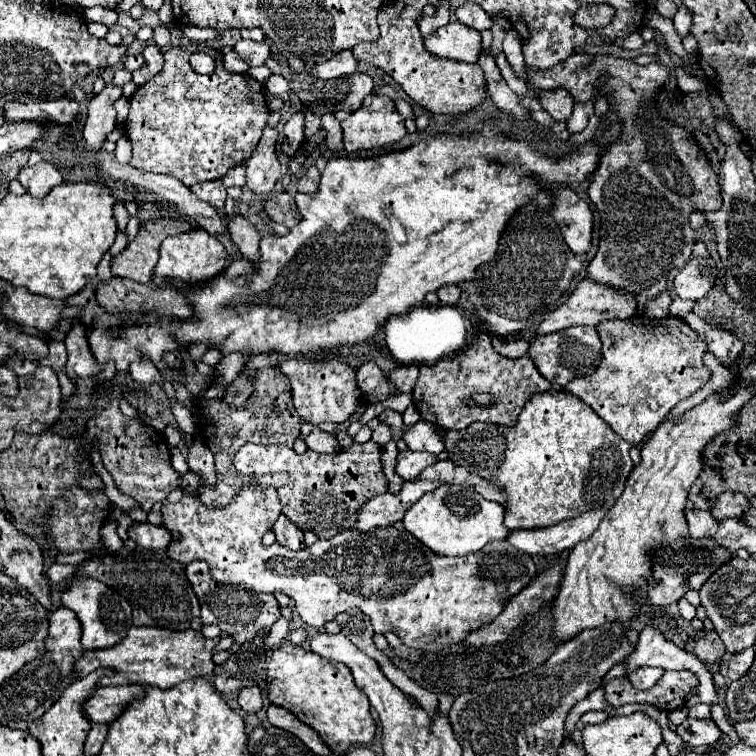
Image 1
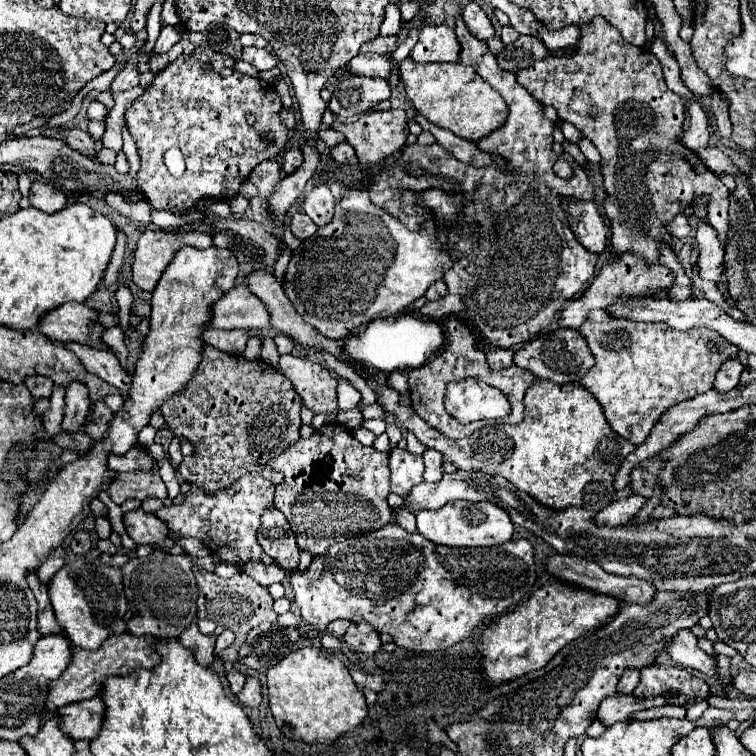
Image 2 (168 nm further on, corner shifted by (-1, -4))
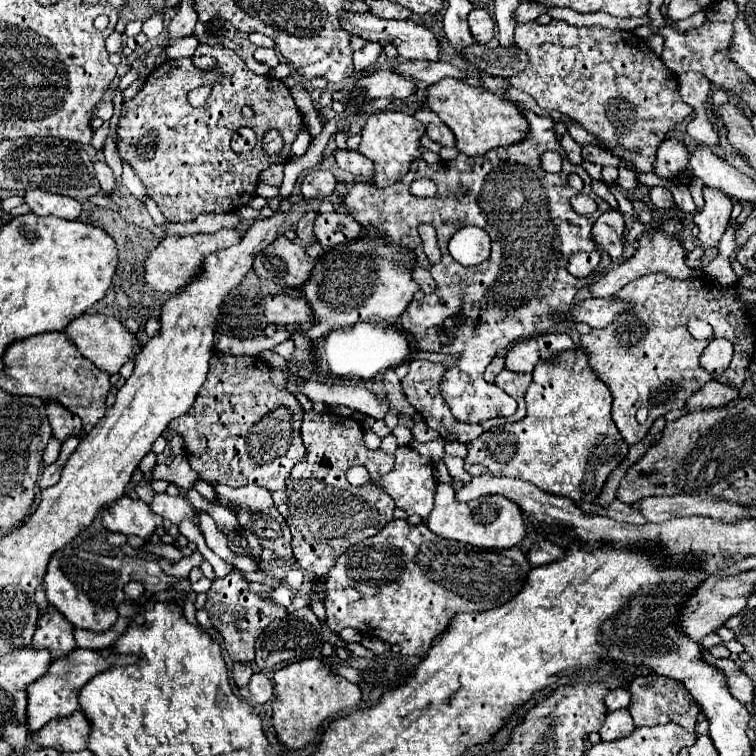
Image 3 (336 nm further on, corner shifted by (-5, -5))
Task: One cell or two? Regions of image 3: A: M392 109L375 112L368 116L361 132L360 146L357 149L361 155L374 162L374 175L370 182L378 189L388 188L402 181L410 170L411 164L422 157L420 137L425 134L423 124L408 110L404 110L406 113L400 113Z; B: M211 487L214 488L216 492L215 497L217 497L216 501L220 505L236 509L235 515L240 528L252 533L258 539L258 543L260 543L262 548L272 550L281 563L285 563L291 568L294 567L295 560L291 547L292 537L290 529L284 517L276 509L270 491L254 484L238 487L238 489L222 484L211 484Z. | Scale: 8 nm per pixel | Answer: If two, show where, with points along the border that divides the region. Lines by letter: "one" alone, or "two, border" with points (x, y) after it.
A: one
B: one

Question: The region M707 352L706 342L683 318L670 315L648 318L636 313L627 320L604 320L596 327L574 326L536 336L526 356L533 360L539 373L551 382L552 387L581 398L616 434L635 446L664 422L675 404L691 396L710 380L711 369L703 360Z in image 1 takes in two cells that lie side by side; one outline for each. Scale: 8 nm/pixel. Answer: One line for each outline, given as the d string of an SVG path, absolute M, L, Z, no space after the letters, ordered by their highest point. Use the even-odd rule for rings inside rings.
M636 313L627 320L604 320L596 329L602 345L599 367L594 374L569 381L562 391L589 404L616 434L634 446L664 422L675 404L711 378L711 369L703 360L708 346L683 318L648 318Z
M574 326L544 336L536 336L529 345L526 356L533 360L539 373L551 382L552 387L562 389L580 375L594 374L601 361L601 340L596 327Z

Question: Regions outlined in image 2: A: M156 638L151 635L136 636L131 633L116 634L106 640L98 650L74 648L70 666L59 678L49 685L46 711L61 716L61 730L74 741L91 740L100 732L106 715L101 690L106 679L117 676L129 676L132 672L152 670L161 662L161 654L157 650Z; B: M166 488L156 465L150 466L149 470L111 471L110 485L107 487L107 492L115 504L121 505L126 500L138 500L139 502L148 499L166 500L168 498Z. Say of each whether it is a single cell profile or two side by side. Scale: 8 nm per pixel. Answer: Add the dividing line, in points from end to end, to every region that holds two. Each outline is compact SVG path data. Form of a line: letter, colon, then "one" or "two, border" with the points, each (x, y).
A: two, border (99, 694), (81, 701), (67, 703), (56, 711)
B: one

